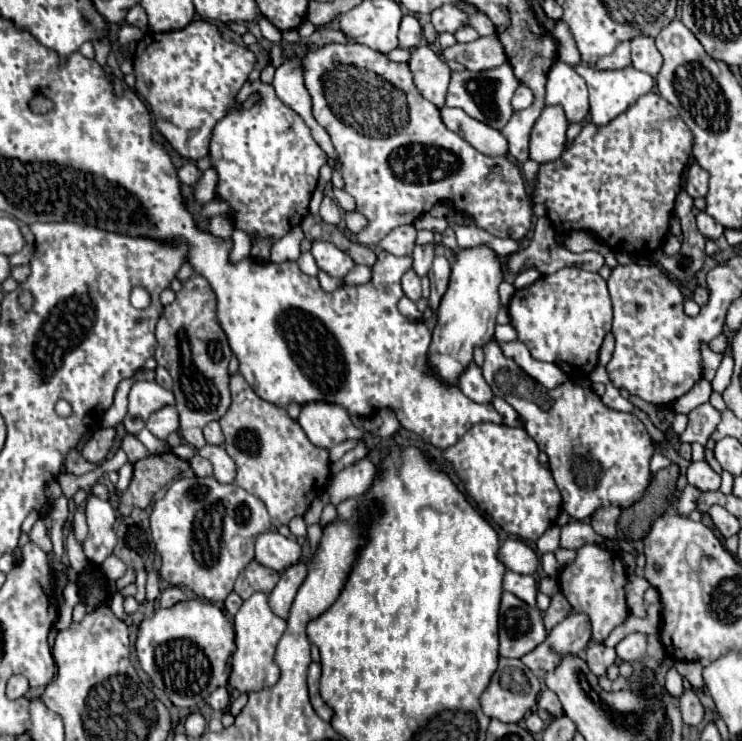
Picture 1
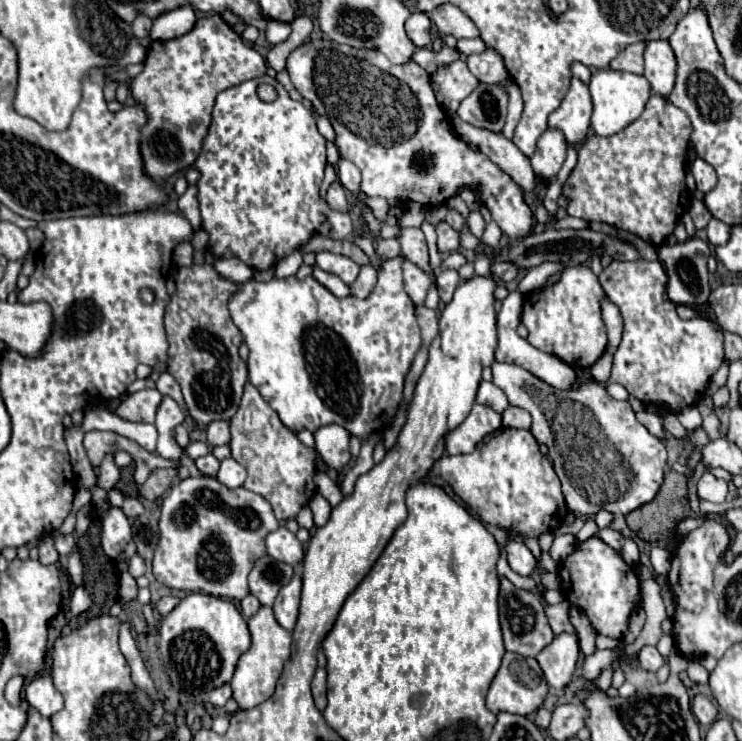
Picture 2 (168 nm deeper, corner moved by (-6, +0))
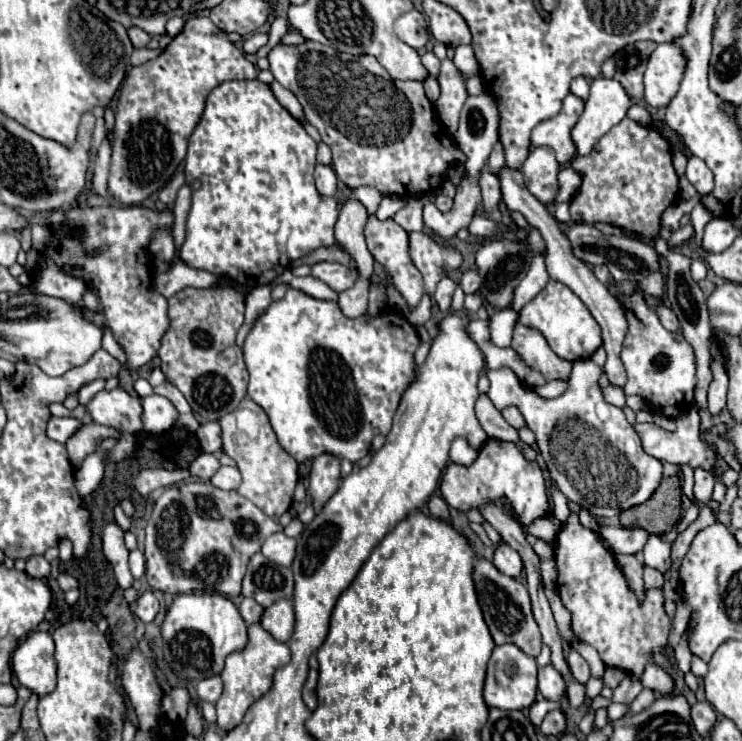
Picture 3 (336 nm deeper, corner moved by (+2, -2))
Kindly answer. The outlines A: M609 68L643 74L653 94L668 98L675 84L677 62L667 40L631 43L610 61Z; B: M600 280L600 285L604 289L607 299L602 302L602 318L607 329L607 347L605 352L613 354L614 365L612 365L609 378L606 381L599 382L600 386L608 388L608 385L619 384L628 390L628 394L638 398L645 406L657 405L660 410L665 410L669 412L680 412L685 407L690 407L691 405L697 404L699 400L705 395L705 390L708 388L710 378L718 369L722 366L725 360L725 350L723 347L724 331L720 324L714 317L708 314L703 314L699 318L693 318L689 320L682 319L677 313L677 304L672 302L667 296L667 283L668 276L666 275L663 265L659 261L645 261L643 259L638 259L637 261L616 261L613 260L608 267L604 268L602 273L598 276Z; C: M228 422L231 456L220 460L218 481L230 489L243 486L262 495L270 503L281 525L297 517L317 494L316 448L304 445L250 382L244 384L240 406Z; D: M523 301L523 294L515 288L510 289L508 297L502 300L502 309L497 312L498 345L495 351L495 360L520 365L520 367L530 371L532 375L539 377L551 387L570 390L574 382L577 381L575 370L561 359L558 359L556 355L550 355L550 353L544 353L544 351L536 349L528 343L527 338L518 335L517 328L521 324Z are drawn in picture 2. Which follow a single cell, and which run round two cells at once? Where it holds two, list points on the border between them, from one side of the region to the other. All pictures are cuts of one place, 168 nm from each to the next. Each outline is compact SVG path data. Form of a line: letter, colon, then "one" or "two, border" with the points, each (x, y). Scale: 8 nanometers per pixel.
A: two, border (646, 42), (641, 52), (643, 73)
B: two, border (607, 299), (616, 306), (622, 319), (620, 342), (613, 353)
C: two, border (231, 456), (246, 471), (243, 485)
D: one

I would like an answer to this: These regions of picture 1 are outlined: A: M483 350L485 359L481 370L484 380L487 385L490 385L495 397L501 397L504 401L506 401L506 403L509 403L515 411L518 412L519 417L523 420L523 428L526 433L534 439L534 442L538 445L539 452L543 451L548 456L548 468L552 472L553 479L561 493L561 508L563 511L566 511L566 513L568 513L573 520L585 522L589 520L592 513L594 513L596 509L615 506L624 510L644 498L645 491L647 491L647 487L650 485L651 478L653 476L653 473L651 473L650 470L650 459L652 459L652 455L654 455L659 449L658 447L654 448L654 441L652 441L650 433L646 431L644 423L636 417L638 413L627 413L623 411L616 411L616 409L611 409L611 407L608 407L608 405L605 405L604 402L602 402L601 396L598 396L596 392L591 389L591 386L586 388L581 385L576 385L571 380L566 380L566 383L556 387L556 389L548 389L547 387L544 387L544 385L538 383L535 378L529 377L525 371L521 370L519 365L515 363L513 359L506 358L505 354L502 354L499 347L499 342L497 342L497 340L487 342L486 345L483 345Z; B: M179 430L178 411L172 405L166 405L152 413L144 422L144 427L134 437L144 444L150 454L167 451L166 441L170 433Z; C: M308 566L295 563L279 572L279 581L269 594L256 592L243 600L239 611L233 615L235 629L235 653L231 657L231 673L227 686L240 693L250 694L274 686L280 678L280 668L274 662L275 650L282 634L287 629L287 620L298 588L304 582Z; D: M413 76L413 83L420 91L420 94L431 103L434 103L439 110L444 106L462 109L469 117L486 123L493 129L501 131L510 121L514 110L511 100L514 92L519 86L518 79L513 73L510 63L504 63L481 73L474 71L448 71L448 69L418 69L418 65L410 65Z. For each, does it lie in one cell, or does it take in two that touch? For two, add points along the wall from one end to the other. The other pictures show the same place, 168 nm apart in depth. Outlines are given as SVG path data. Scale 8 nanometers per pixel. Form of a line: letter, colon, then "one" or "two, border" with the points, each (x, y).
A: one
B: two, border (143, 427), (147, 428), (165, 443)
C: two, border (267, 594), (267, 604), (269, 607), (278, 616), (286, 620)
D: two, border (451, 71), (444, 102), (445, 105)

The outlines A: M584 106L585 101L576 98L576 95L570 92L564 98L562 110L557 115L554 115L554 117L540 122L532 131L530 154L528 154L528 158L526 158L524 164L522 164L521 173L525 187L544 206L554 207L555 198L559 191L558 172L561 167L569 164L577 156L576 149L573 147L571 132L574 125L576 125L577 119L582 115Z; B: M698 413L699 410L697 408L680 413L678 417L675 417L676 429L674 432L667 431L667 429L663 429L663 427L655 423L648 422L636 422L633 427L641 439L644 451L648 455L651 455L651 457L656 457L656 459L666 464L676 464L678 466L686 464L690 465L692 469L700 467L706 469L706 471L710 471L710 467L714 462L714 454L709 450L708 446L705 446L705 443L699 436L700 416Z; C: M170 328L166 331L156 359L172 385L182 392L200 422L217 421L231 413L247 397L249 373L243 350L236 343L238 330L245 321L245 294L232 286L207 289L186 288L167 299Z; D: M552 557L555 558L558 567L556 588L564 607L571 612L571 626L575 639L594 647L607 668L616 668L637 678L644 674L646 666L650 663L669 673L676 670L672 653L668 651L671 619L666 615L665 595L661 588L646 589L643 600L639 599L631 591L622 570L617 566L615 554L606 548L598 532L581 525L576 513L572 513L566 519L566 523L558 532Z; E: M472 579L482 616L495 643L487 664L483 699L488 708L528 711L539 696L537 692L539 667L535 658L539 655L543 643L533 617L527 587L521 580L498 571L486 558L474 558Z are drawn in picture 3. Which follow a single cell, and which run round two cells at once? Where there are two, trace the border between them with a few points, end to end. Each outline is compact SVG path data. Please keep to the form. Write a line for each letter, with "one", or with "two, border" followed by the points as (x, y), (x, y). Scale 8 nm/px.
A: two, border (531, 148), (543, 145), (549, 146), (560, 168)
B: one
C: one
D: one
E: two, border (495, 645), (505, 642), (513, 643), (525, 654), (535, 657)

